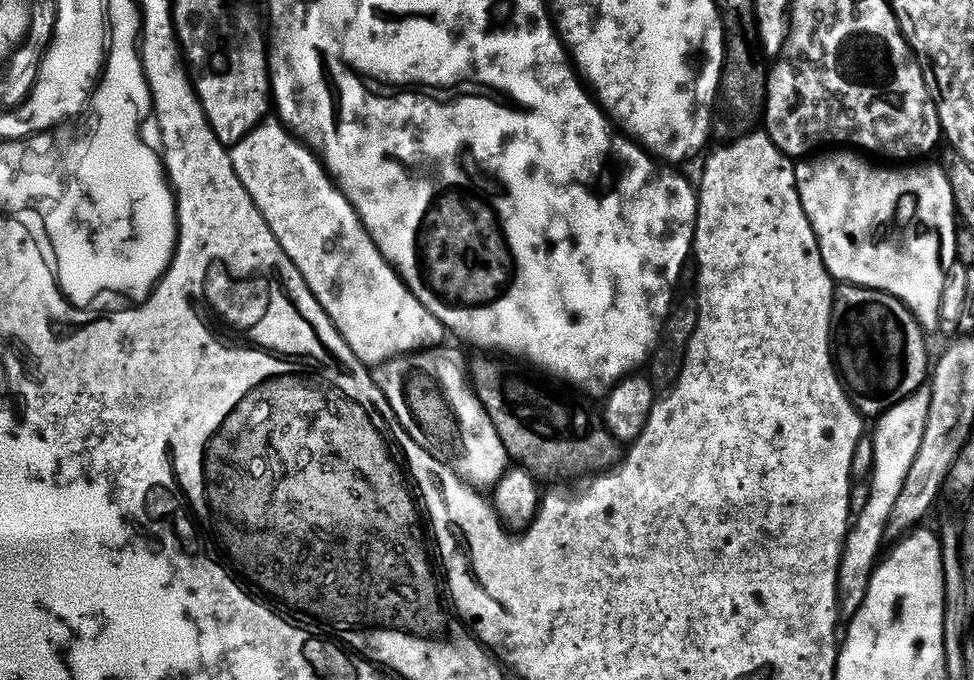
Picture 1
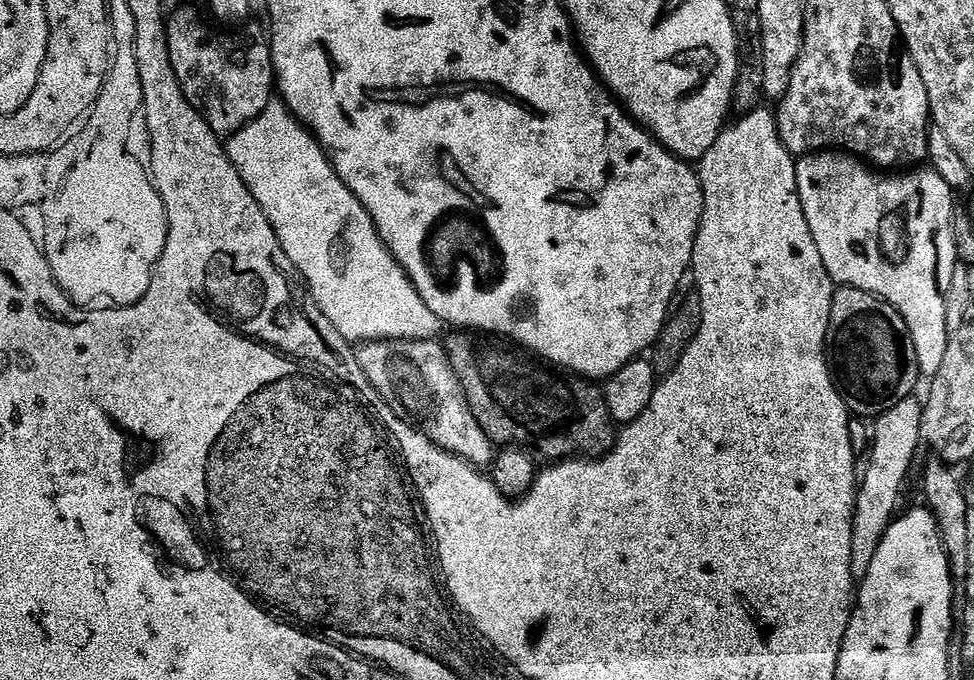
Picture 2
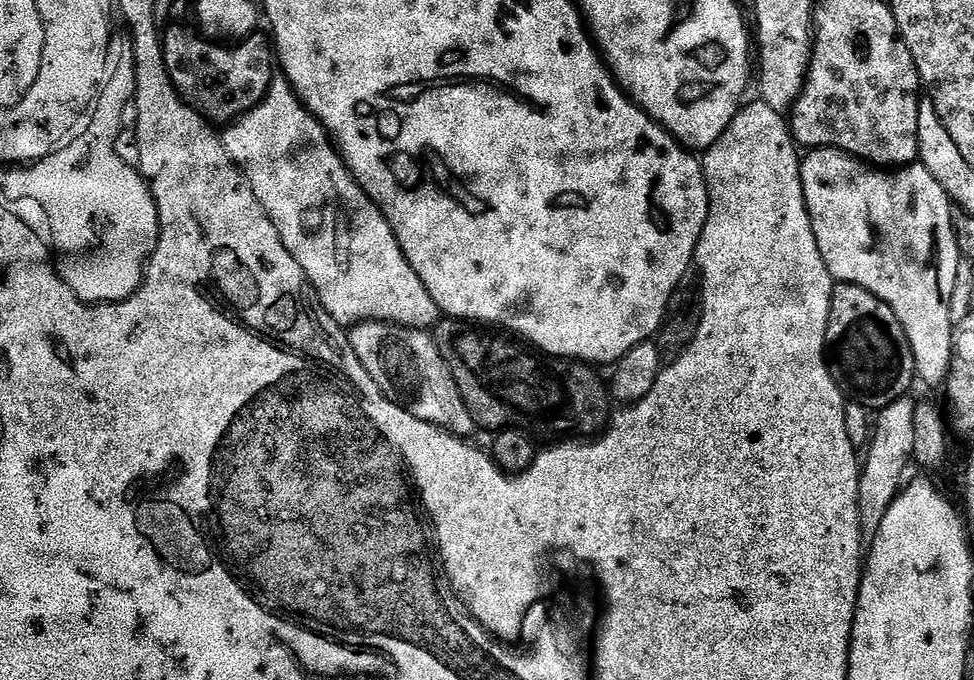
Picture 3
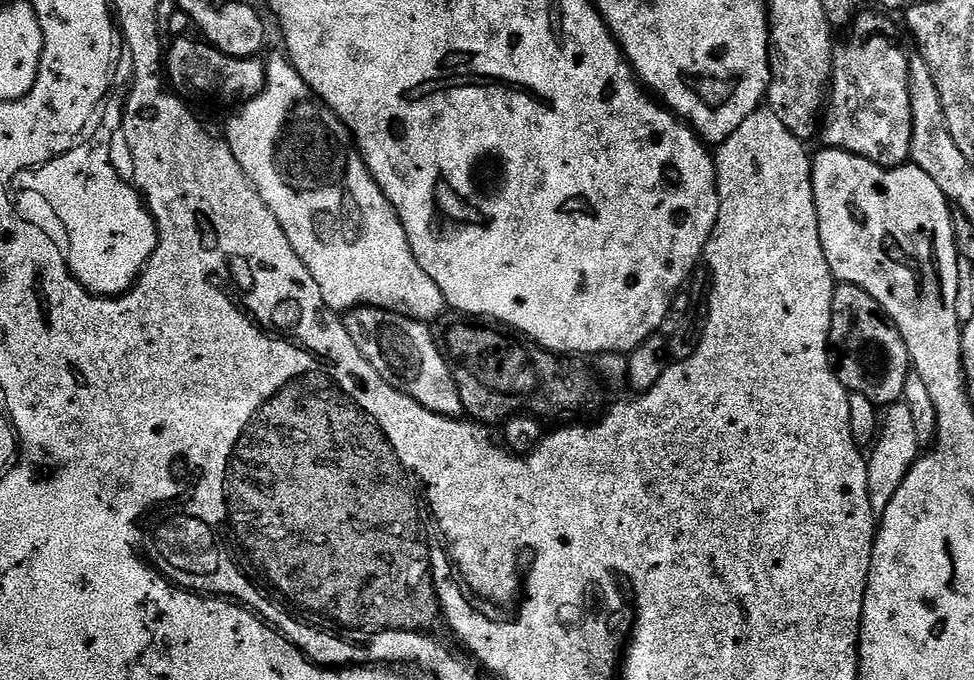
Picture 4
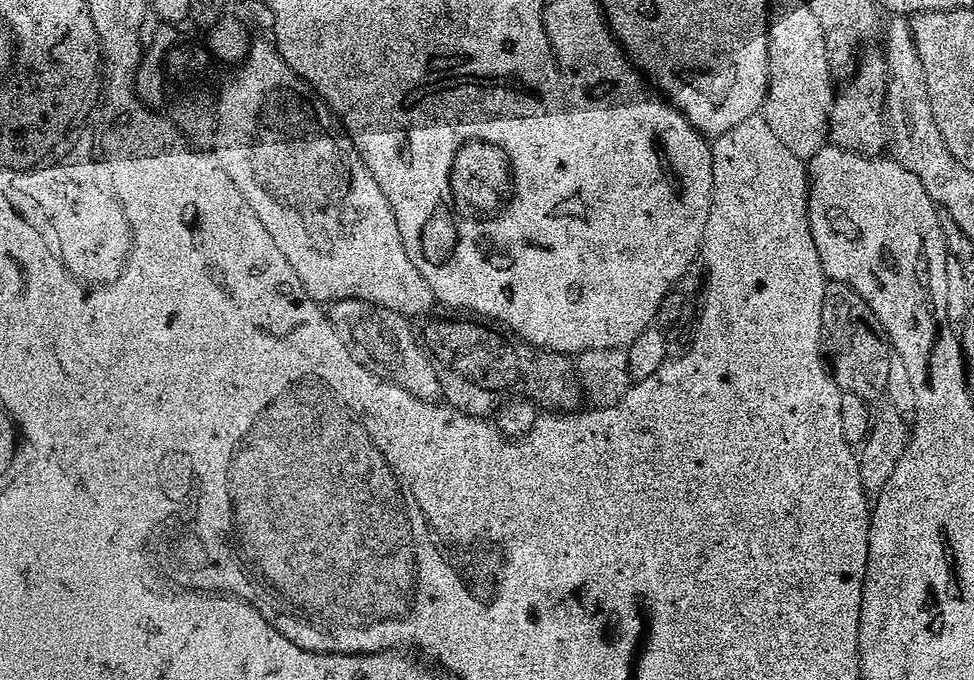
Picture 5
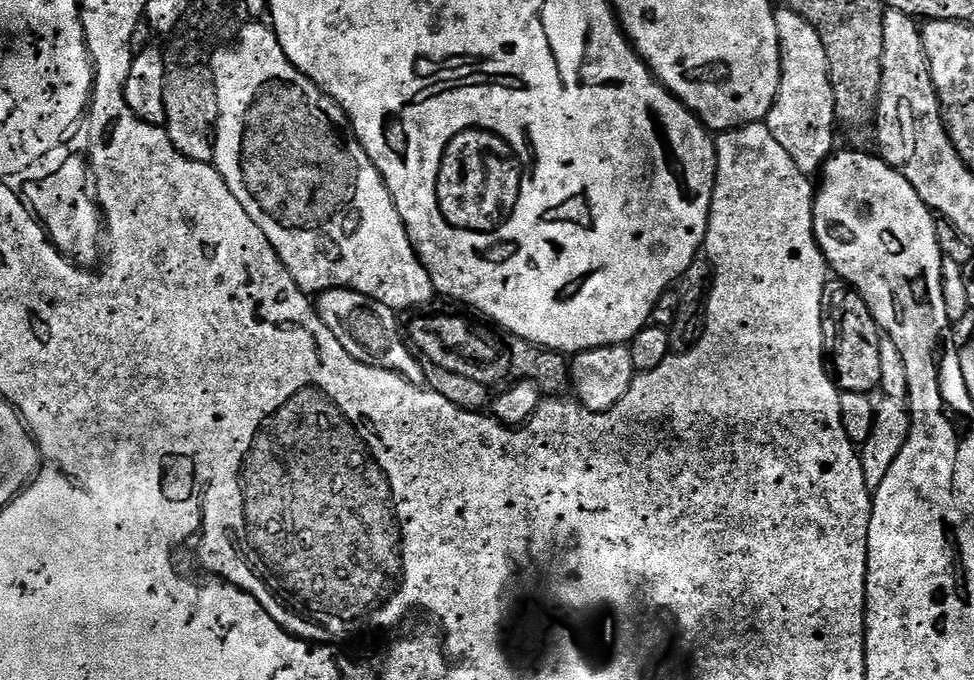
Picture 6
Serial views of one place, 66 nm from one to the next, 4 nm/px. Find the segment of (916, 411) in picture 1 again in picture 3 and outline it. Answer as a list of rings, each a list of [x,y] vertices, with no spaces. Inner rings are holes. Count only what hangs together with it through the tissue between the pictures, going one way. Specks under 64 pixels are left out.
[[[908,398],[895,400],[890,406],[879,409],[874,420],[871,443],[866,448],[868,461],[866,459],[863,461],[860,473],[860,530],[868,538],[875,537],[878,526],[882,526],[882,518],[886,518],[886,510],[890,510],[890,506],[902,491],[902,485],[905,483],[904,471],[907,470],[908,464],[910,466],[913,463],[916,404],[910,401],[911,399]]]

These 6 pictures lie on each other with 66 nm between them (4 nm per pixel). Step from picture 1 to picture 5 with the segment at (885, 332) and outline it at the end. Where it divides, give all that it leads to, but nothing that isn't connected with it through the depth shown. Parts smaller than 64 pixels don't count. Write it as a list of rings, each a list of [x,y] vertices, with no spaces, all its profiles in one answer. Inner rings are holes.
[[[829,283],[824,290],[824,342],[823,351],[826,353],[827,363],[834,373],[836,385],[841,393],[849,397],[861,396],[864,400],[876,400],[887,393],[890,383],[890,364],[894,349],[880,325],[880,319],[874,310],[863,300],[849,284]]]

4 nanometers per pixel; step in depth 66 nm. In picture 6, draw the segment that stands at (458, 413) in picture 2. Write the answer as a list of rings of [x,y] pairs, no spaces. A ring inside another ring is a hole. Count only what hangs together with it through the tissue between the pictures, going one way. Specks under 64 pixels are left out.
[[[331,288],[319,293],[314,300],[316,313],[326,322],[330,334],[342,342],[346,354],[366,366],[397,372],[412,384],[425,383],[424,371],[410,347],[402,328],[395,324],[397,309],[386,306],[366,294],[358,294],[349,288]]]

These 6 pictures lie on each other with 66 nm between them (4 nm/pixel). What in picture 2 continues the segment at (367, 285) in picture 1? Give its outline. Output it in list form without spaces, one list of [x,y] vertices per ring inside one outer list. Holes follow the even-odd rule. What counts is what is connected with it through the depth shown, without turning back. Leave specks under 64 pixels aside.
[[[268,104],[252,124],[230,137],[226,151],[244,184],[272,223],[282,250],[304,277],[316,305],[344,340],[435,340],[441,335],[442,321],[438,314],[430,310],[405,274],[404,267],[392,256],[371,214],[336,173],[323,144],[293,116],[287,104]]]

